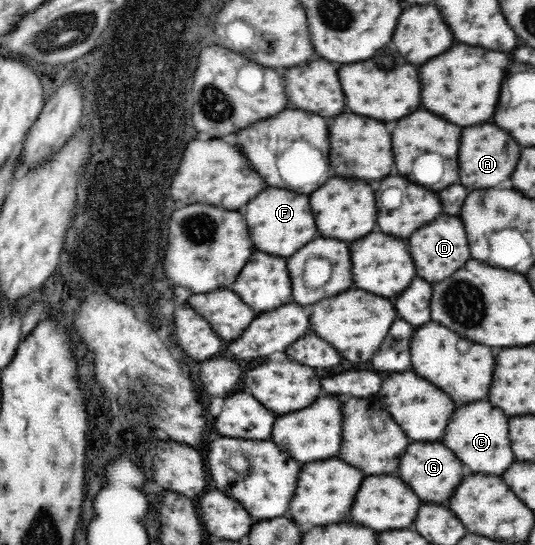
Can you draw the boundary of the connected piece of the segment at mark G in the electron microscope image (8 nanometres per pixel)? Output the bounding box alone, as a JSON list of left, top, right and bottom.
[398,442,464,504]

